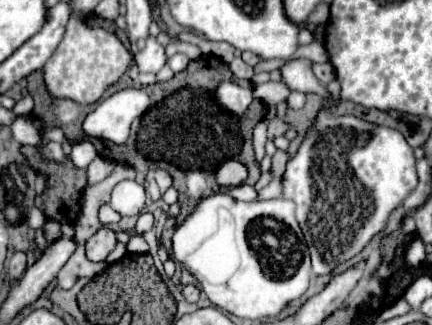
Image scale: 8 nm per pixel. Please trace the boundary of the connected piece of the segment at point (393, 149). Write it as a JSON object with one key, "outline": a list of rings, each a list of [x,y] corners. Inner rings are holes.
{"outline":[[[326,107],[320,109],[296,155],[288,161],[282,177],[282,195],[284,199],[292,199],[296,203],[296,219],[310,249],[314,275],[328,275],[340,263],[358,255],[370,243],[370,239],[386,227],[390,213],[402,205],[416,185],[416,159],[402,133],[396,133],[396,129],[390,127],[368,123],[354,115],[338,117]]]}

